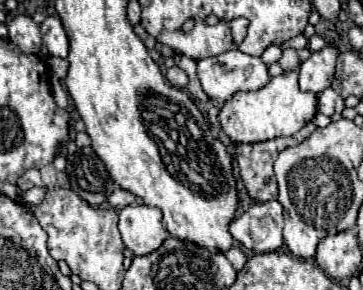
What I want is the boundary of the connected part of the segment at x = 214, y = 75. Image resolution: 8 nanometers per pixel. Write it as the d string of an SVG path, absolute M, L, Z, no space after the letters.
M226 51L216 57L200 59L198 77L204 93L216 103L224 103L236 91L256 91L270 79L268 67L260 57L240 51Z

